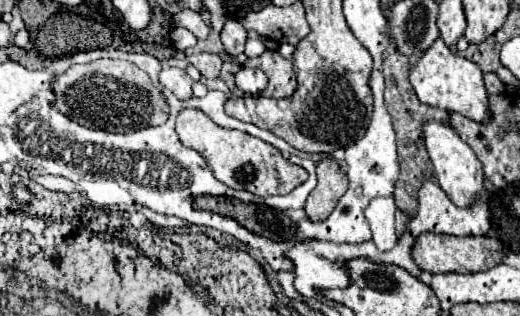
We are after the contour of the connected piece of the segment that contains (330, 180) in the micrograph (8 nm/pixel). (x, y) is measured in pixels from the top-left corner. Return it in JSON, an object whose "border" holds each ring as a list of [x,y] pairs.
{"border":[[[324,158],[318,168],[318,188],[306,202],[306,216],[310,220],[326,220],[336,208],[342,194],[348,190],[348,178],[332,158]]]}

